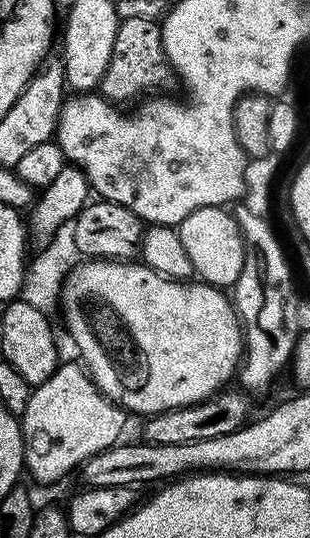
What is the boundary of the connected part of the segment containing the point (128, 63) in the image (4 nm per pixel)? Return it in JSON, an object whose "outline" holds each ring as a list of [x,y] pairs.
{"outline":[[[130,17],[119,24],[118,30],[116,31],[116,43],[112,47],[112,59],[108,59],[108,71],[104,71],[102,76],[102,83],[100,86],[101,96],[105,97],[106,100],[114,102],[115,105],[122,107],[125,106],[125,101],[134,101],[137,102],[139,99],[145,98],[147,95],[153,94],[150,93],[153,89],[162,89],[166,84],[169,83],[171,77],[172,81],[172,70],[170,68],[170,60],[166,57],[166,52],[164,51],[164,43],[162,42],[162,26],[157,20],[153,21],[150,17]]]}

